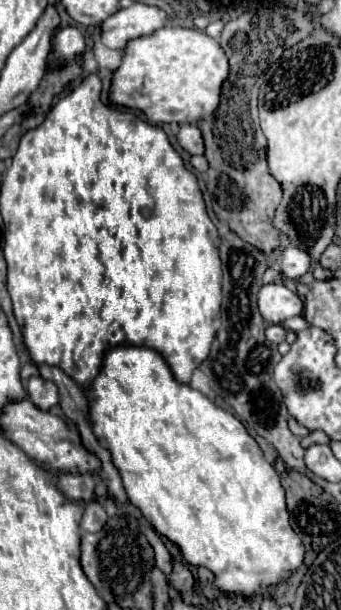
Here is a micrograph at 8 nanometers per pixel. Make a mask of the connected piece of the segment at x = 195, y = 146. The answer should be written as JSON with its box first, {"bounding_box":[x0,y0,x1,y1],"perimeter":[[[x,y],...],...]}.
{"bounding_box":[177,125,205,155],"perimeter":[[[183,125],[181,131],[177,133],[177,141],[191,155],[203,155],[203,151],[205,151],[201,129],[197,125]]]}

